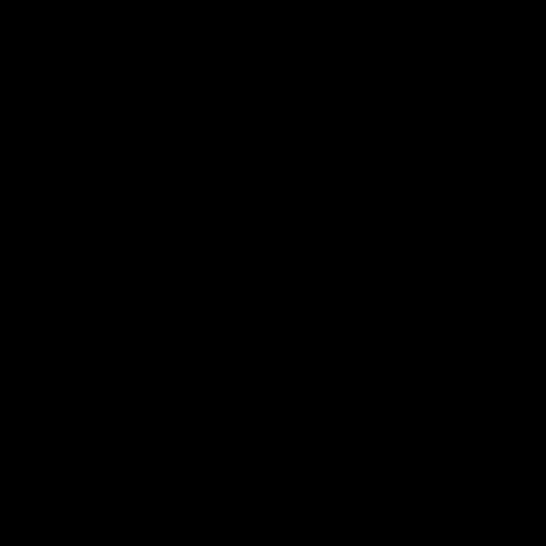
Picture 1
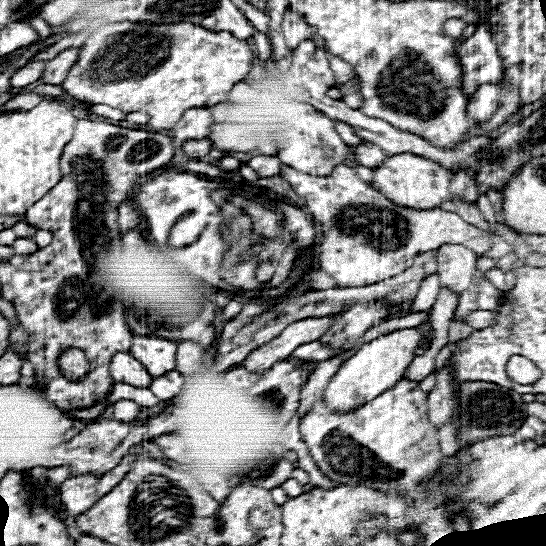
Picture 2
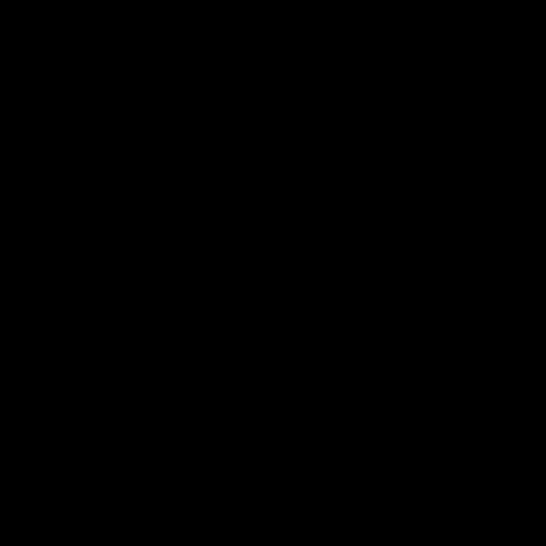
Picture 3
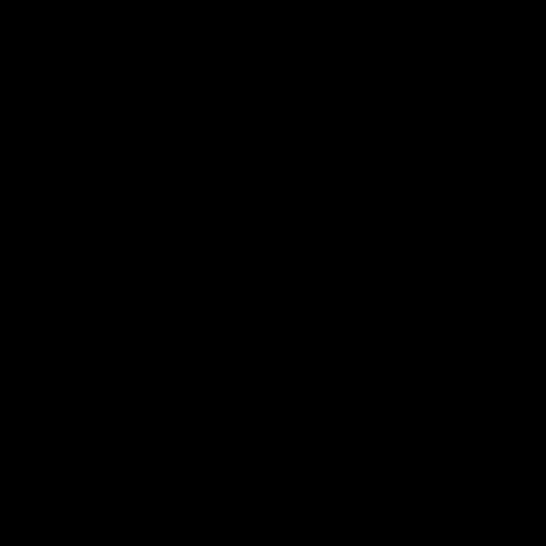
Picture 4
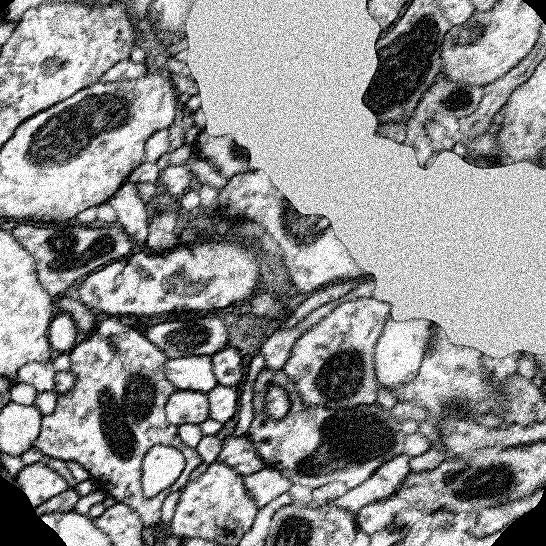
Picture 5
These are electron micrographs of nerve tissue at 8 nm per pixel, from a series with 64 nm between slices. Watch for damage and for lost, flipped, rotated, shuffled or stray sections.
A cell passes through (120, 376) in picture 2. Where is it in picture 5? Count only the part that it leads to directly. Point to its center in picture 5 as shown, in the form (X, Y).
(186, 405)

